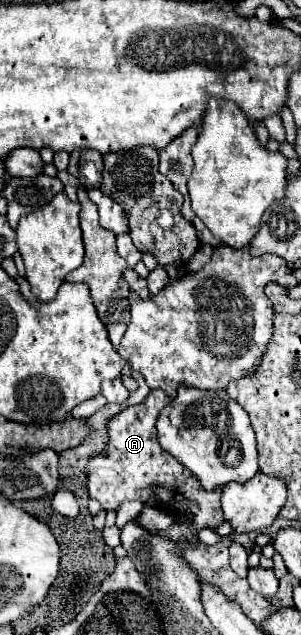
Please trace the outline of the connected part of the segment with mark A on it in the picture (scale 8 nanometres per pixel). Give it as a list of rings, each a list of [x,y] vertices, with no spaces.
[[[152,390],[150,396],[108,422],[110,430],[110,442],[108,450],[100,456],[94,456],[88,462],[88,492],[90,498],[96,498],[104,510],[118,510],[118,506],[124,500],[142,500],[146,502],[148,498],[156,496],[160,500],[160,506],[166,512],[172,514],[194,514],[194,522],[188,524],[188,528],[196,534],[198,528],[214,528],[224,522],[222,518],[222,506],[220,506],[220,492],[208,492],[198,486],[198,480],[186,466],[182,466],[172,454],[164,452],[158,444],[158,434],[156,434],[156,420],[160,410],[170,402],[172,398],[162,394],[162,390]]]

